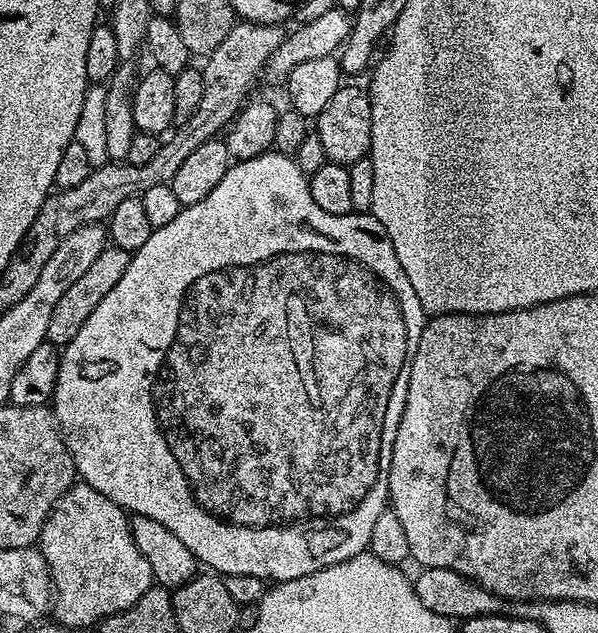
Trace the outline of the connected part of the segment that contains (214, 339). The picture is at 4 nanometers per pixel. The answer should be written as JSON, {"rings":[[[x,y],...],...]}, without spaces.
{"rings":[[[269,152],[262,156],[254,156],[254,160],[237,162],[229,165],[226,176],[214,187],[214,192],[206,196],[206,200],[198,200],[198,204],[180,209],[178,216],[170,220],[170,224],[157,226],[152,235],[132,254],[130,264],[122,275],[122,280],[106,292],[102,304],[90,312],[90,316],[78,328],[78,336],[63,347],[58,368],[58,380],[52,393],[50,409],[60,427],[66,448],[76,465],[79,481],[85,486],[94,488],[94,492],[102,492],[106,500],[114,500],[129,515],[141,514],[150,516],[150,520],[158,520],[165,528],[170,528],[190,552],[194,552],[197,563],[206,565],[221,576],[241,574],[242,576],[258,576],[269,583],[294,580],[298,576],[310,576],[310,572],[318,572],[327,566],[338,564],[342,560],[350,560],[355,554],[368,550],[370,531],[378,521],[379,513],[389,505],[388,477],[390,476],[390,460],[394,448],[394,436],[398,432],[398,424],[402,420],[402,408],[406,404],[406,388],[410,384],[410,364],[414,360],[414,352],[418,352],[418,340],[422,340],[422,332],[426,315],[410,280],[406,280],[406,272],[402,272],[402,264],[398,264],[398,252],[394,252],[394,244],[390,244],[390,236],[386,236],[386,228],[372,215],[371,212],[353,212],[342,216],[330,216],[323,208],[314,204],[314,196],[310,196],[308,187],[309,175],[298,168],[295,157],[287,154]]]}

